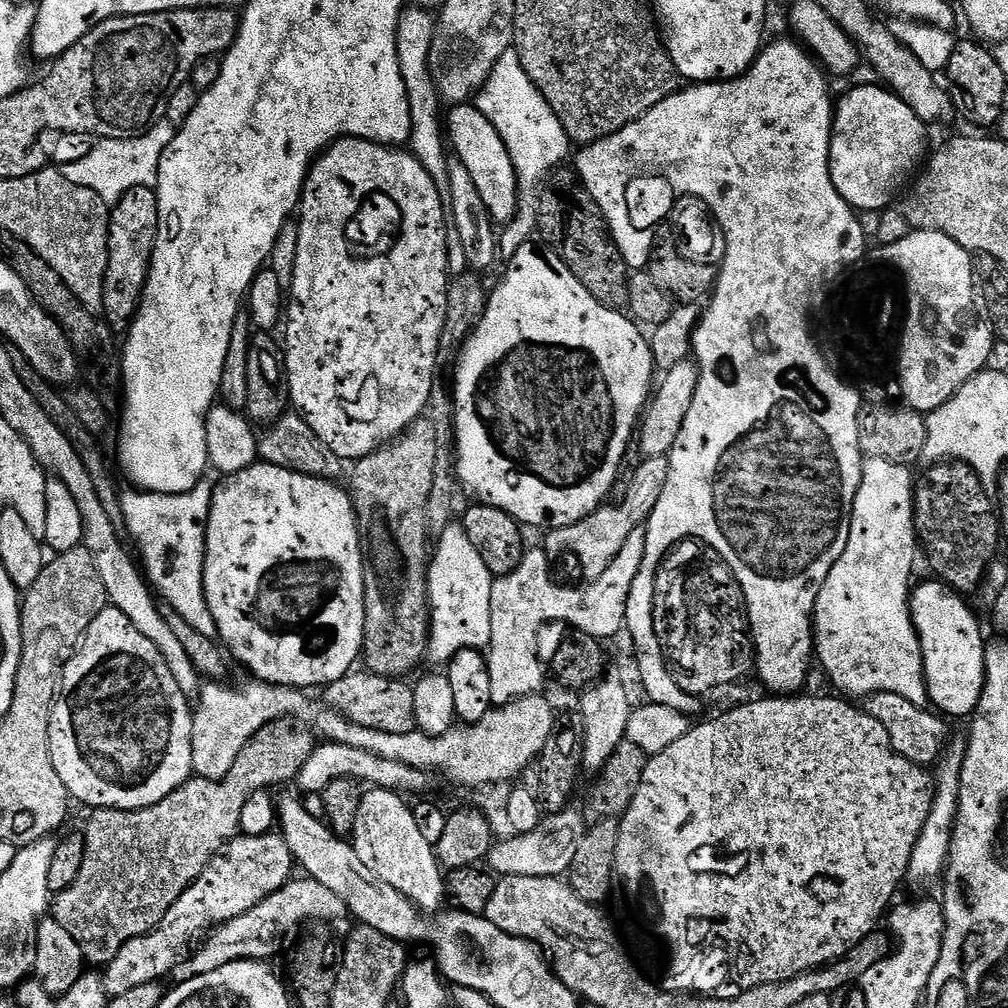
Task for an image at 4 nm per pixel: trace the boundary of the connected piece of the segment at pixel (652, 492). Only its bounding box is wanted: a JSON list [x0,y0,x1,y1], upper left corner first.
[547,458,670,574]

